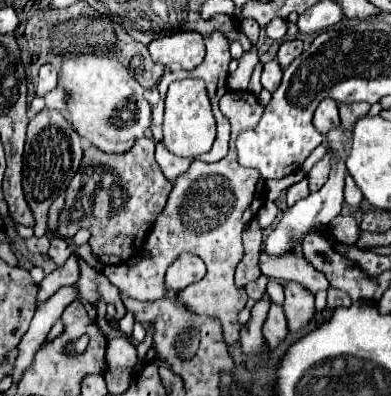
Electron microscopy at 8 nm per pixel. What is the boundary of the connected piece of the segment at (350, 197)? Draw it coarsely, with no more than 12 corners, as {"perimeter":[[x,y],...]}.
{"perimeter":[[347,174],[345,202],[357,206],[363,200],[361,190]]}

